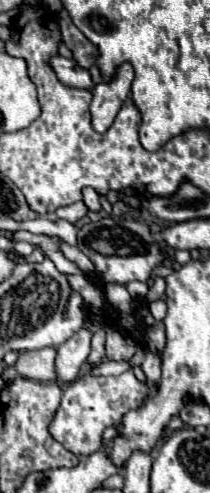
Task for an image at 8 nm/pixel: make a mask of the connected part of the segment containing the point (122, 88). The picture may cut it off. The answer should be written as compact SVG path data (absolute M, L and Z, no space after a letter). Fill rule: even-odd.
M124 62L122 66L116 68L110 82L102 80L100 84L94 86L90 114L96 132L106 132L112 126L122 102L130 94L132 80L134 80L134 70L128 62Z

